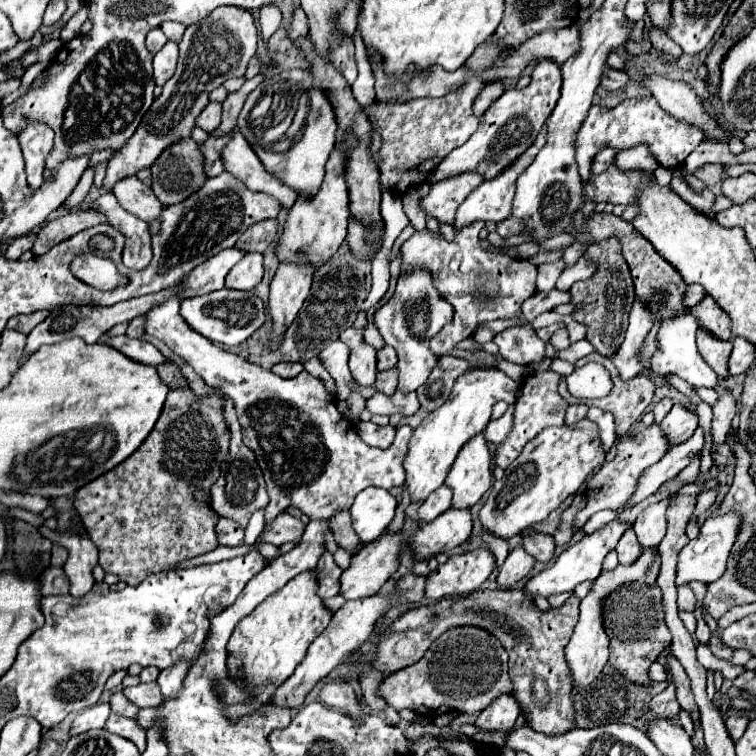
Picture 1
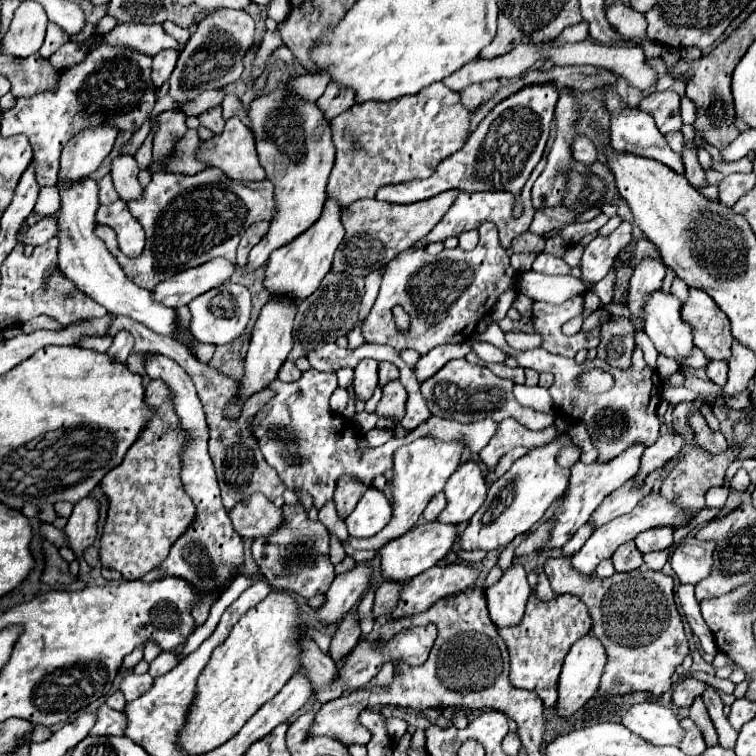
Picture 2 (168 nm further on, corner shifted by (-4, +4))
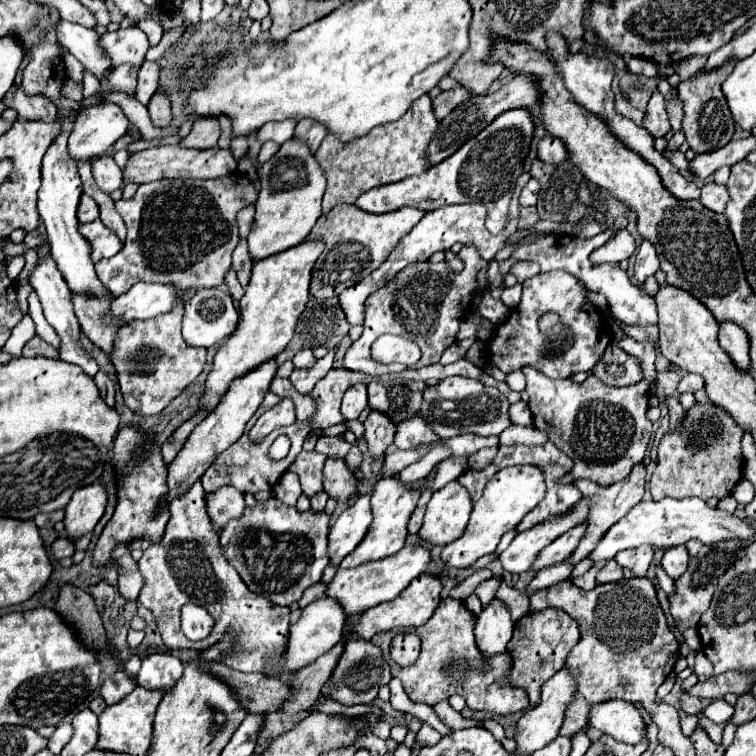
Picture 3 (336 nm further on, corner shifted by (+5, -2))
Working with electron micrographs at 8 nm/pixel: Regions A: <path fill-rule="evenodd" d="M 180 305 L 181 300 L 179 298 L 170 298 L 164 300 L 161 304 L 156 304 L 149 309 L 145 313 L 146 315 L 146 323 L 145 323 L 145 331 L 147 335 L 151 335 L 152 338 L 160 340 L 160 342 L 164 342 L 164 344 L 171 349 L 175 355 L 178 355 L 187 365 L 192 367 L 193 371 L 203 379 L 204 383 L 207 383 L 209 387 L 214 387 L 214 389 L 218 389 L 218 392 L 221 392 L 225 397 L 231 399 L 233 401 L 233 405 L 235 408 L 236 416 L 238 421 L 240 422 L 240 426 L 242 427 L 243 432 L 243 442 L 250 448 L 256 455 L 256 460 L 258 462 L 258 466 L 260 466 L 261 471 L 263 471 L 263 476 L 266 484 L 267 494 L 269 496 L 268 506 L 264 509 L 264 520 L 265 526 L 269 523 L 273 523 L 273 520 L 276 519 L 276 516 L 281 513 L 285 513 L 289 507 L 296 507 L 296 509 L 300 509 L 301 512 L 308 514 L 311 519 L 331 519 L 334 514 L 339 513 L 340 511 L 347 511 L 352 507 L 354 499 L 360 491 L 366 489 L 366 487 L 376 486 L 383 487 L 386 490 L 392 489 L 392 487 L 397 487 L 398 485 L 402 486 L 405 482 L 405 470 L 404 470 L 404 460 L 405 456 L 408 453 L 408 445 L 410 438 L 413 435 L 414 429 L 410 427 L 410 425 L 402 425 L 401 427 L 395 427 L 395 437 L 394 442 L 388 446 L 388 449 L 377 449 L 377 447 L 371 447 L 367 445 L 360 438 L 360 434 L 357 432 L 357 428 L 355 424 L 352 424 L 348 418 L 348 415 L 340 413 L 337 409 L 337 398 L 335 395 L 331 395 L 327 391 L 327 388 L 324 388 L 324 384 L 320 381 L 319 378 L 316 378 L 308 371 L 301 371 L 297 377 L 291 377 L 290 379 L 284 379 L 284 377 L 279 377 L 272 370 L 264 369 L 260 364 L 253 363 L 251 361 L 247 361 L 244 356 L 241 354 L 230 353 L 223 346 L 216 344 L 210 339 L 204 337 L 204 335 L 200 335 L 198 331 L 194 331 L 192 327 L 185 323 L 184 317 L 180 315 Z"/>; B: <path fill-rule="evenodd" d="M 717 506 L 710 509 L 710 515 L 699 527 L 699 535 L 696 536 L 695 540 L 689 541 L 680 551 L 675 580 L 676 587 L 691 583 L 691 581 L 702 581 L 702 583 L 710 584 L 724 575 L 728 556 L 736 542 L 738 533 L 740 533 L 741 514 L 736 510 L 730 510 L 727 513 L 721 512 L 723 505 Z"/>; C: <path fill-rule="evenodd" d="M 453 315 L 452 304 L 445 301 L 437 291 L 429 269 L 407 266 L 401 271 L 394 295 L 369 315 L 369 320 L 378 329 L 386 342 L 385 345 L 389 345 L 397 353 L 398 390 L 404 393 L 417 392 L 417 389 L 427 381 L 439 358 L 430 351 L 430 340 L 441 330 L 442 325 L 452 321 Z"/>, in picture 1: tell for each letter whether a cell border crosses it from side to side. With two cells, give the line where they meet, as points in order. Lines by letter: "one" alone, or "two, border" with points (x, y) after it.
A: one
B: one
C: one

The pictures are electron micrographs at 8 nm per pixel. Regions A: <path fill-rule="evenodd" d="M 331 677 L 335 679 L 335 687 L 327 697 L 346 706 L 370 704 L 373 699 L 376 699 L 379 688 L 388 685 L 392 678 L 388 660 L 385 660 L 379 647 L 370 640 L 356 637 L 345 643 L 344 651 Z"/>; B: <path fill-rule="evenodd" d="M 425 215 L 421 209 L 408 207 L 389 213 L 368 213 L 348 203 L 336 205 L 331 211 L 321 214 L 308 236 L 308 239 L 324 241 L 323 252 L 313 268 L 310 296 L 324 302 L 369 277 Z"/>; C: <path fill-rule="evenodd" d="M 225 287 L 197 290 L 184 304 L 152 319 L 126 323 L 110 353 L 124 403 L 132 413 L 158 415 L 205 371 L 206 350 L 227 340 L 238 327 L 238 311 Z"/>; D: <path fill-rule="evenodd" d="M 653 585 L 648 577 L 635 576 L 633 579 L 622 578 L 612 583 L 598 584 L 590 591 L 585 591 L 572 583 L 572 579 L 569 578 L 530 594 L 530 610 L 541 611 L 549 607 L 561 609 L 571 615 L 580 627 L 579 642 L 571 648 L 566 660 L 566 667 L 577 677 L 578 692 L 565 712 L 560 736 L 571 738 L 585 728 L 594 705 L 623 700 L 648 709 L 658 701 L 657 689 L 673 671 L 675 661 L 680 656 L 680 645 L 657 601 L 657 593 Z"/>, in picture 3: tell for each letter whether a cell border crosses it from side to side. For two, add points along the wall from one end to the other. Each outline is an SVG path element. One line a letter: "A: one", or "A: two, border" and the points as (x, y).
A: one
B: one
C: two, border (184, 304), (181, 318), (181, 336), (188, 344), (206, 349)
D: one

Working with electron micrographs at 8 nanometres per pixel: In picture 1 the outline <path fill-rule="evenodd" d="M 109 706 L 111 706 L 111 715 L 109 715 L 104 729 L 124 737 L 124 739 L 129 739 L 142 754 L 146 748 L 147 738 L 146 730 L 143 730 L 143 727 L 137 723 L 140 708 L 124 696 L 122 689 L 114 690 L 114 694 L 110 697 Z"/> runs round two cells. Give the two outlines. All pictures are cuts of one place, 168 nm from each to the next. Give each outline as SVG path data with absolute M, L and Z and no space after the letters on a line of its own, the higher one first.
M122 689L114 690L114 694L110 697L109 706L111 706L111 712L118 716L127 717L127 719L137 720L137 715L140 712L140 708L124 696Z
M111 712L104 729L107 729L112 734L124 737L124 739L129 739L138 748L140 754L144 752L147 744L146 730L143 730L137 720L127 719L127 717L118 716Z

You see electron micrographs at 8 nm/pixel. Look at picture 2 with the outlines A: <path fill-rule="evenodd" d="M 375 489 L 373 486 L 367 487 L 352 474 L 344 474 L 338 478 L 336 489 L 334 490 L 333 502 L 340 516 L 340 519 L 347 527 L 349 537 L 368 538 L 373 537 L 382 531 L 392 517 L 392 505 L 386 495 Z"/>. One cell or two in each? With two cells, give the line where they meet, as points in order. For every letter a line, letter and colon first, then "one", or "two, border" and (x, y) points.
A: two, border (369, 488), (361, 495), (355, 507), (343, 520)

